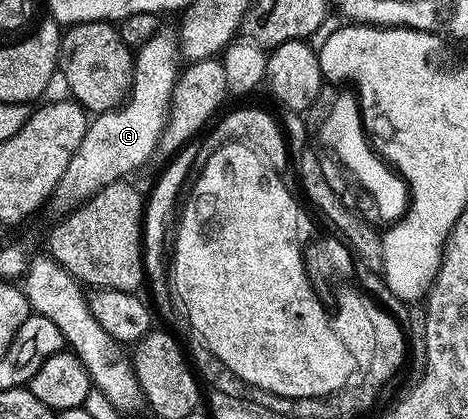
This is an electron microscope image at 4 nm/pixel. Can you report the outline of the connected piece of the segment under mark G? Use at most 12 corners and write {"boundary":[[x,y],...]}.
{"boundary":[[180,39],[137,48],[128,98],[95,114],[58,182],[85,200],[159,150]]}

